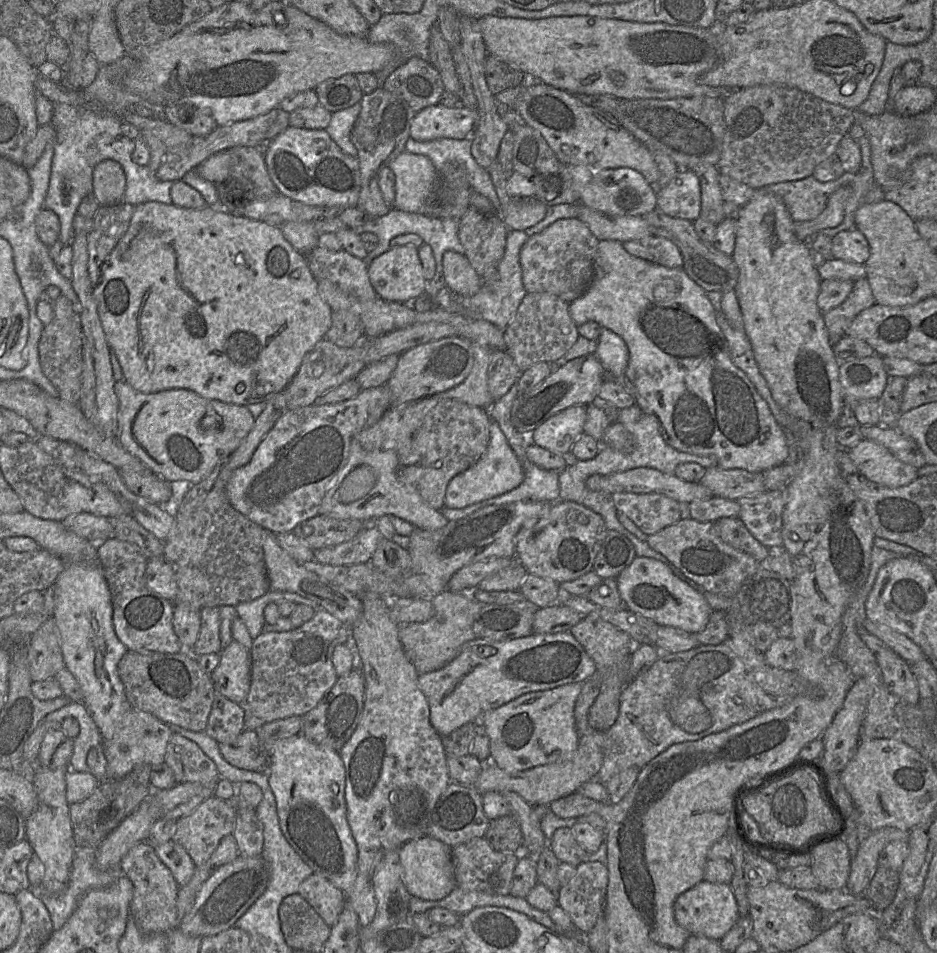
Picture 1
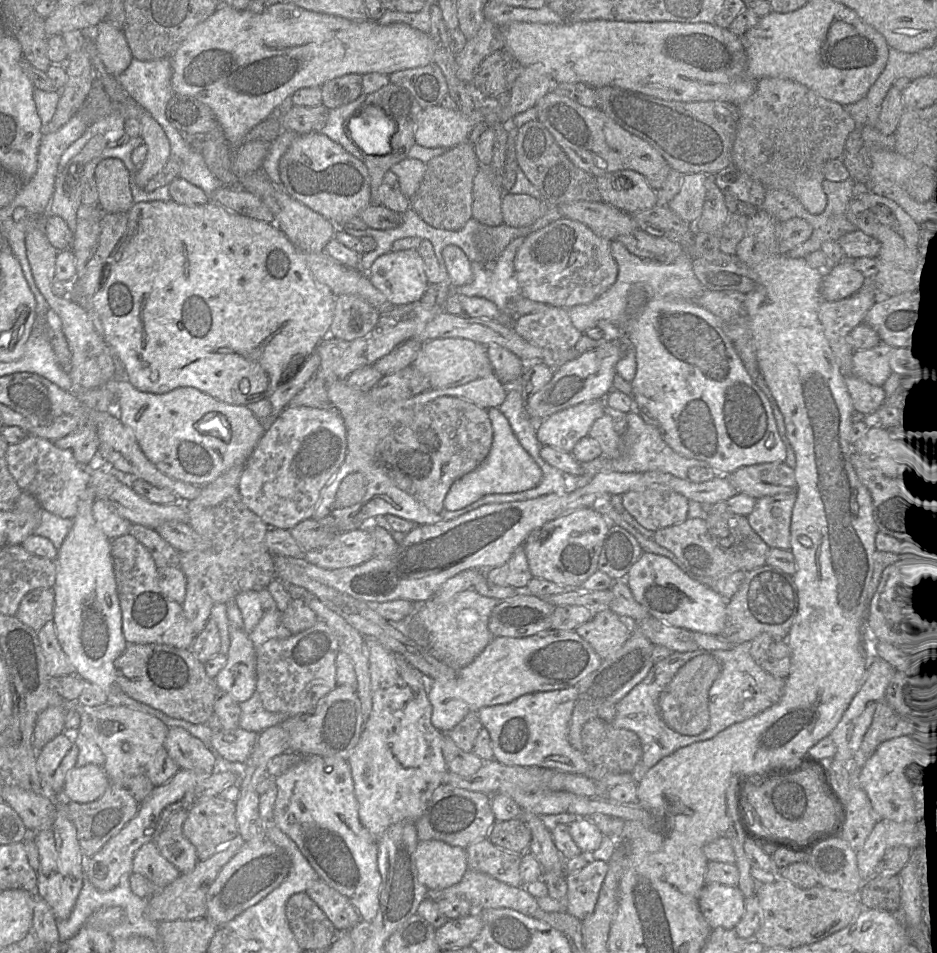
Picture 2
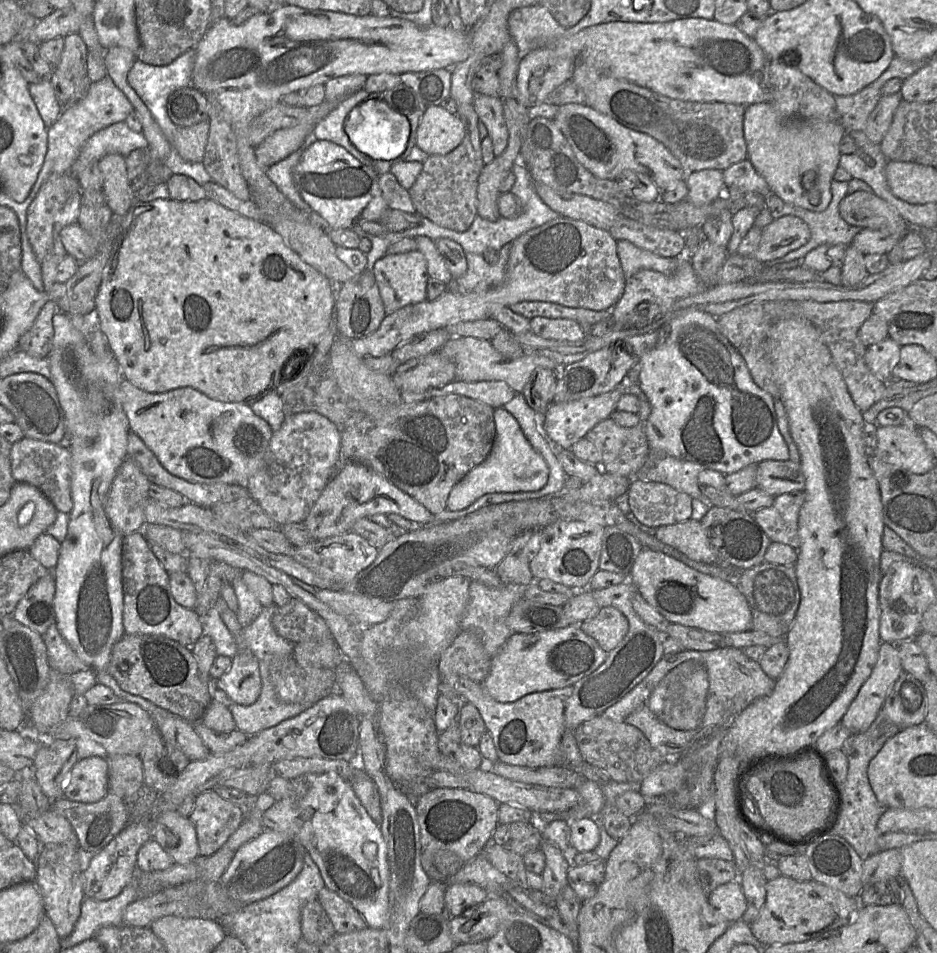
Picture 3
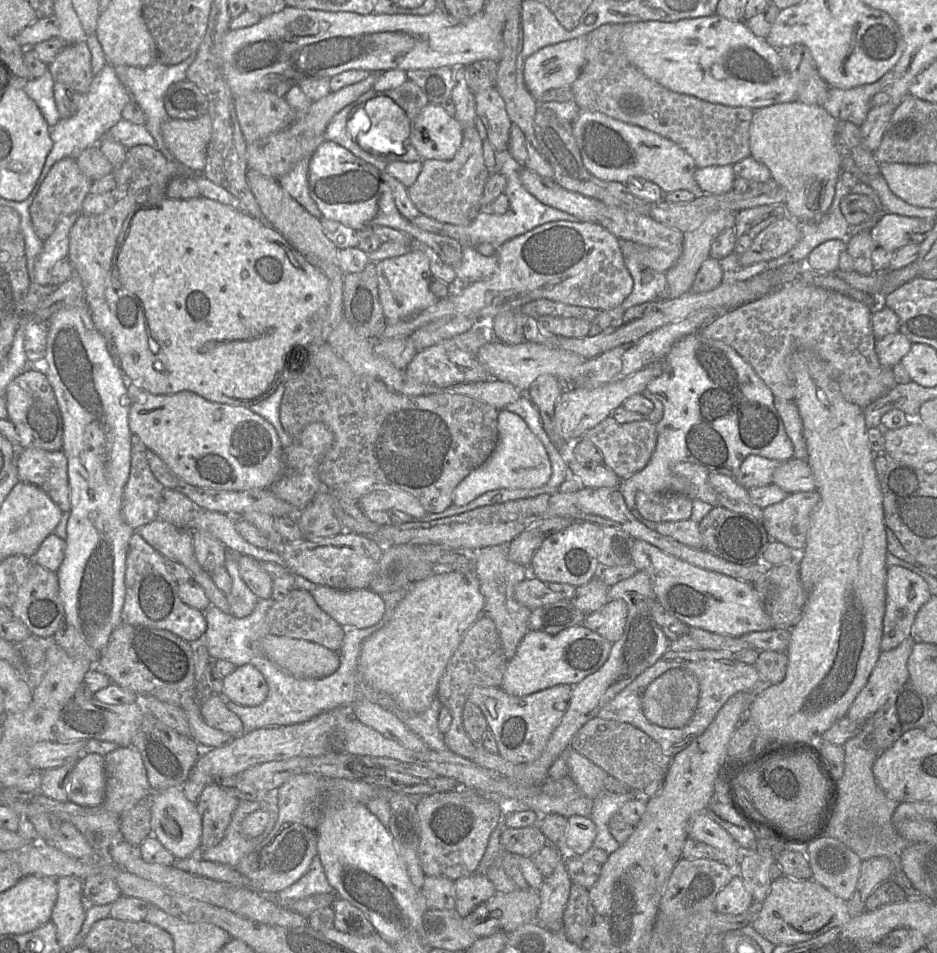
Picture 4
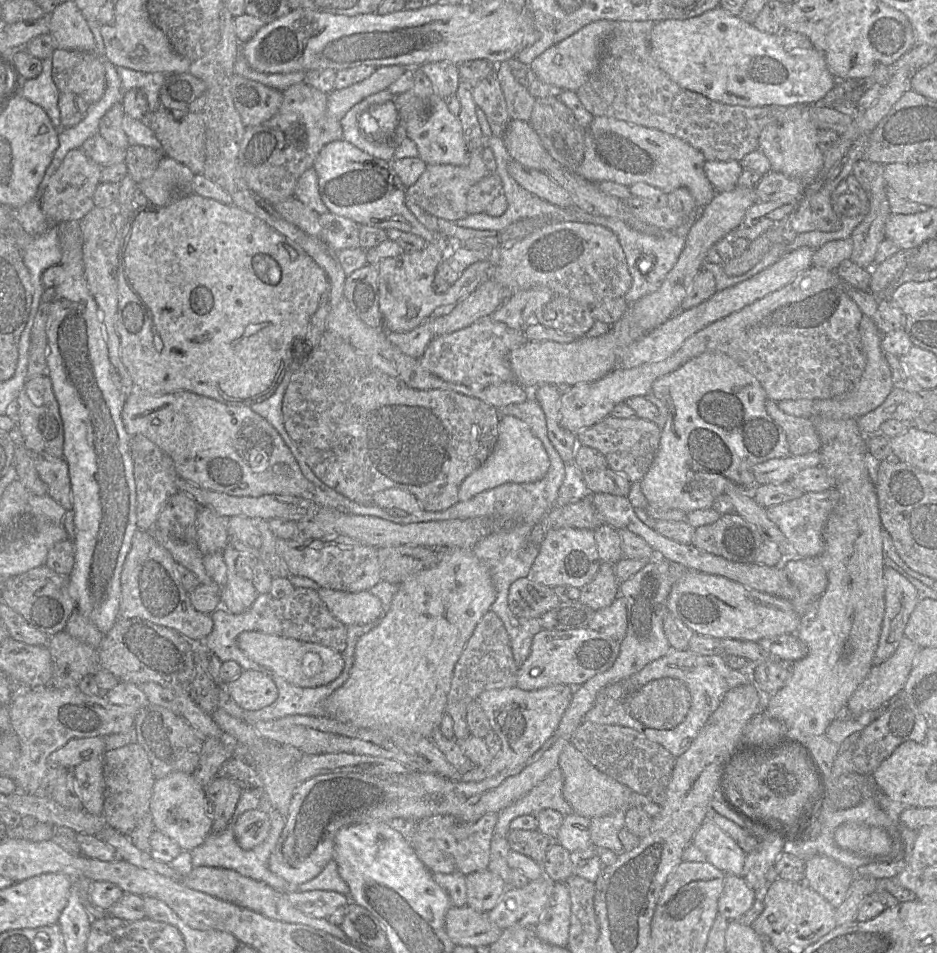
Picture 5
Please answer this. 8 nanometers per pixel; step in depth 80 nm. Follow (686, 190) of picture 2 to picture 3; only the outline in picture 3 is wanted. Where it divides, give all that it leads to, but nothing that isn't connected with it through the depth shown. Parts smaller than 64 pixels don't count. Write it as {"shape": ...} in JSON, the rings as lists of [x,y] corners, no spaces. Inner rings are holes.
{"shape":[[[704,169],[686,175],[685,183],[688,188],[686,201],[704,206],[725,194],[723,171]]]}

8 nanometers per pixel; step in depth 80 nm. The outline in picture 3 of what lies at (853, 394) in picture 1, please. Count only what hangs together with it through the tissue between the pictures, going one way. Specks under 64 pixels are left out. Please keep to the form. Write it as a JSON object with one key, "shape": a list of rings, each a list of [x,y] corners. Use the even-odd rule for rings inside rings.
{"shape":[[[890,337],[868,346],[865,352],[865,363],[874,376],[884,381],[892,373],[898,362],[901,346]]]}

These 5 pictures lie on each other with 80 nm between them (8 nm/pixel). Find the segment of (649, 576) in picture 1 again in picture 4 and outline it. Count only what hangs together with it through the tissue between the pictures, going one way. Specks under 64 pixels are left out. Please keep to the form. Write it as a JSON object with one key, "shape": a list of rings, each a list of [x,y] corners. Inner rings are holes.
{"shape":[[[640,539],[634,541],[632,563],[650,575],[655,599],[689,627],[733,637],[773,628],[752,584],[690,564]]]}

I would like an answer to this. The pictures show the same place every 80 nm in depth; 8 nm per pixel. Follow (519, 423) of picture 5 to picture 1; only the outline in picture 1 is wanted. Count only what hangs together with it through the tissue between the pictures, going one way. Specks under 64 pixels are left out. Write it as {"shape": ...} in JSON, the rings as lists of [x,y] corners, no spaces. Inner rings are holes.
{"shape":[[[490,419],[490,441],[486,452],[474,465],[450,480],[446,488],[445,507],[460,509],[499,496],[518,487],[523,479],[524,472],[520,461],[499,425]]]}

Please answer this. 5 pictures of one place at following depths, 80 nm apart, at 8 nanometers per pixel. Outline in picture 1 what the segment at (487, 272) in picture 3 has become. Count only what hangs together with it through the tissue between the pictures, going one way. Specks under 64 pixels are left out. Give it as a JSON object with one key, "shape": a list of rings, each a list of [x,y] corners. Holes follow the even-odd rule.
{"shape":[[[509,231],[506,238],[506,247],[504,256],[497,265],[499,280],[496,284],[484,285],[471,297],[459,297],[459,303],[463,307],[463,312],[457,314],[466,314],[472,319],[486,320],[500,329],[505,329],[513,321],[517,309],[527,294],[523,280],[522,268],[520,264],[520,252],[529,236],[525,231]]]}

